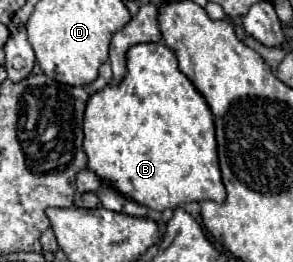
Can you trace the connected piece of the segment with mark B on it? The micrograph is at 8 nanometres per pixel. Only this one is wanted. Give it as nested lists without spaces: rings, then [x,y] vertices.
[[[163,42],[137,44],[127,52],[127,68],[129,72],[119,86],[107,86],[105,90],[91,94],[87,102],[83,150],[89,158],[89,170],[93,170],[101,180],[107,180],[123,196],[155,212],[189,202],[223,202],[227,194],[217,160],[213,114],[203,94],[179,70],[175,52]]]

